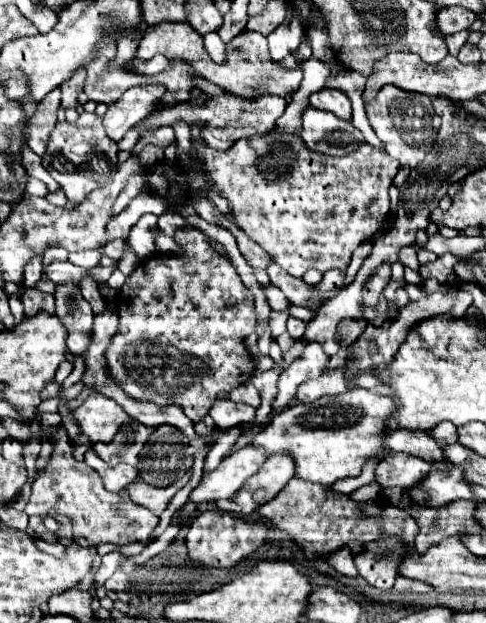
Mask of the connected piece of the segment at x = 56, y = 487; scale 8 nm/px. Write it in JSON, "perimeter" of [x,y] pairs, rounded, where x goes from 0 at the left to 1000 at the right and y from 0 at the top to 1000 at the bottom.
{"perimeter":[[[119,689],[115,721],[107,740],[82,759],[82,766],[66,778],[66,795],[53,811],[58,827],[95,827],[95,820],[115,817],[119,827],[136,827],[148,836],[148,862],[169,878],[210,875],[210,872],[296,872],[317,868],[317,849],[325,843],[325,830],[288,811],[276,811],[263,801],[251,801],[239,791],[222,791],[206,762],[181,750],[177,743],[160,743],[148,734],[148,714],[140,708],[136,692]]]}

